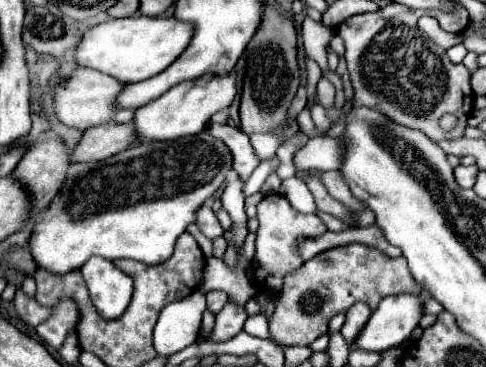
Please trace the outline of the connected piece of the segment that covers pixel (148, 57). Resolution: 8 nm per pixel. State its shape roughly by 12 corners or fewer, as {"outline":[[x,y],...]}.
{"outline":[[174,17],[110,19],[74,51],[80,67],[140,83],[186,47]]}

